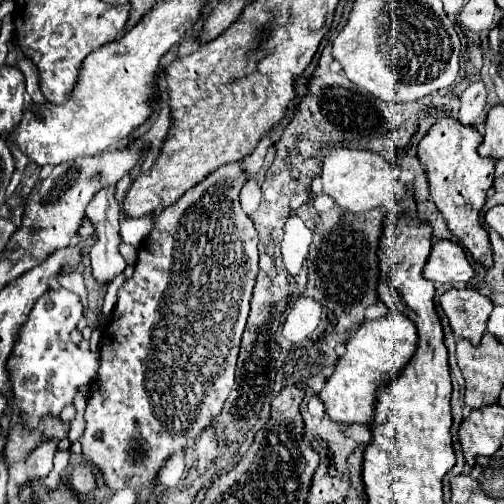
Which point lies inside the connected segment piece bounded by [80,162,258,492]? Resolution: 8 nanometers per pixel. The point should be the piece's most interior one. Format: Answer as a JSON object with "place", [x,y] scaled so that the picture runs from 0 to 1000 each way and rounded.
{"place":[327,740]}

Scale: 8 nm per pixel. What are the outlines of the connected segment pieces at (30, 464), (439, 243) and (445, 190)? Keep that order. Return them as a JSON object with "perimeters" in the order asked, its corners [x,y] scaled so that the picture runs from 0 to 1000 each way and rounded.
{"perimeters":[[[[95,873],[87,881],[79,881],[63,905],[56,905],[52,913],[52,933],[56,933],[56,944],[60,944],[60,956],[67,952],[79,952],[83,944],[95,944],[99,933],[103,933],[103,909],[107,909],[107,897],[111,897],[111,873]]],[[[865,476],[857,484],[849,520],[837,540],[849,556],[873,563],[925,563],[944,552],[937,524],[929,520],[917,488],[897,476]]],[[[881,230],[853,250],[829,286],[829,313],[849,345],[853,389],[885,433],[893,460],[944,516],[956,516],[972,488],[968,460],[952,444],[952,417],[964,401],[964,381],[980,361],[980,317],[948,310],[944,294],[952,282],[956,266],[940,250],[921,250],[909,238]]]]}

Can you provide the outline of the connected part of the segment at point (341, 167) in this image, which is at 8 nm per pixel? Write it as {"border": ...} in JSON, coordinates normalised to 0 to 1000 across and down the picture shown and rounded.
{"border":[[[659,294],[647,313],[643,313],[643,325],[639,325],[639,369],[643,369],[643,381],[651,389],[659,389],[667,397],[667,405],[683,417],[694,417],[694,421],[730,421],[738,413],[754,413],[762,421],[762,429],[778,425],[784,433],[794,431],[790,423],[790,401],[802,393],[810,373],[806,365],[794,357],[794,337],[778,325],[770,325],[758,310],[742,306],[742,302],[730,302],[730,298],[698,298],[698,294]]]}

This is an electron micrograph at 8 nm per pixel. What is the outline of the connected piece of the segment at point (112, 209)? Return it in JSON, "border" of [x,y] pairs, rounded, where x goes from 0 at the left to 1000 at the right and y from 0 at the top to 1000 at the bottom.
{"border":[[[202,373],[171,413],[171,429],[187,444],[194,464],[194,476],[179,496],[183,544],[202,563],[218,563],[218,556],[250,532],[250,520],[234,500],[234,425],[238,409],[226,397],[226,373]]]}

